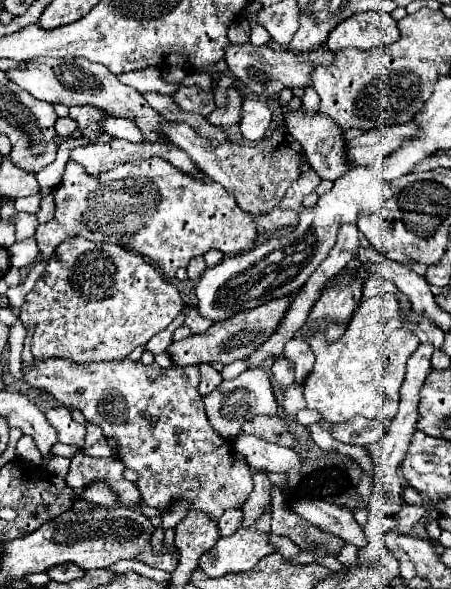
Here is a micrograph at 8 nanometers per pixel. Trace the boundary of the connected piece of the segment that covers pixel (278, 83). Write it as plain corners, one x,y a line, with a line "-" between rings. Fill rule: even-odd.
229,44
225,48
225,58
227,68
235,74
237,80
255,94
263,94
269,98
277,98
283,88
307,88
311,86
311,70
317,64
331,64
333,54
329,50
315,50
315,52
291,52
291,50
271,50
267,44
265,46
253,46
253,44

